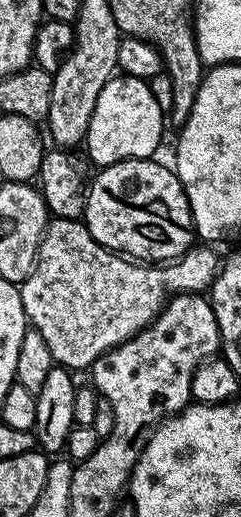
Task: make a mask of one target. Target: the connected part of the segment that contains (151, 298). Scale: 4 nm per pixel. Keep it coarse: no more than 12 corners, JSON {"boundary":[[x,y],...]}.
{"boundary":[[51,217],[20,286],[57,365],[89,371],[174,295],[205,291],[198,244],[147,264]]}

